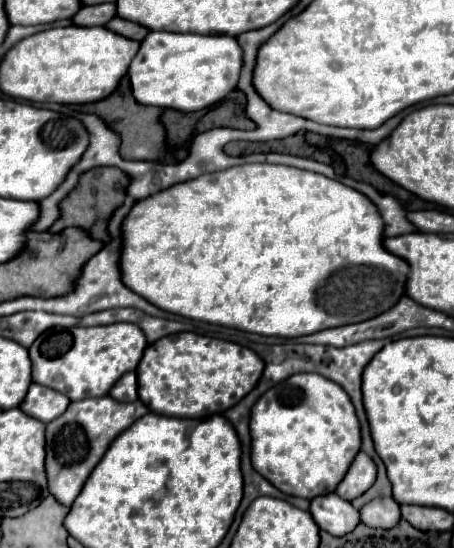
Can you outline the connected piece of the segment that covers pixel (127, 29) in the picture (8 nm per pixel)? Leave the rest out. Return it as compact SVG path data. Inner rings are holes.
M115 17L115 21L111 21L111 25L107 25L107 29L121 33L123 37L129 37L135 41L143 41L143 37L147 37L147 33L149 33L147 27L133 23L133 21L127 21L127 19L121 19L121 17Z

